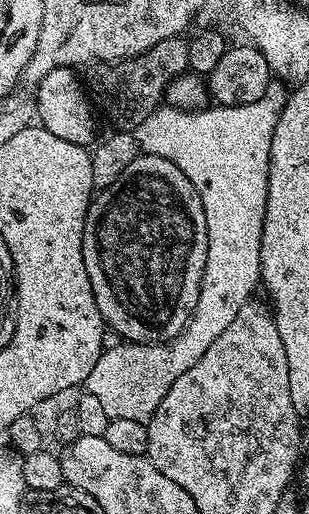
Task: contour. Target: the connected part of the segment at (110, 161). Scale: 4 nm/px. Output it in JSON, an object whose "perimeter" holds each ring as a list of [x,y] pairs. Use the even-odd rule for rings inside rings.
{"perimeter":[[[283,82],[268,83],[265,94],[257,98],[257,102],[238,104],[237,106],[208,106],[198,110],[184,110],[170,106],[160,107],[159,111],[145,124],[115,134],[108,144],[103,144],[99,149],[94,149],[91,161],[93,162],[93,182],[96,189],[102,190],[109,187],[120,174],[133,162],[136,156],[160,156],[173,162],[193,182],[197,194],[205,210],[207,223],[207,261],[203,271],[203,285],[197,298],[197,306],[188,318],[178,336],[172,340],[165,340],[162,344],[137,344],[123,342],[116,348],[109,348],[100,356],[97,366],[87,376],[85,388],[88,393],[97,396],[105,408],[105,414],[115,419],[135,419],[146,422],[151,419],[157,410],[161,398],[221,338],[222,332],[237,318],[237,310],[245,306],[254,296],[255,287],[261,284],[261,234],[263,233],[263,219],[267,209],[267,191],[269,190],[269,166],[271,165],[271,143],[273,130],[281,118],[283,108],[287,105],[289,88]]]}

